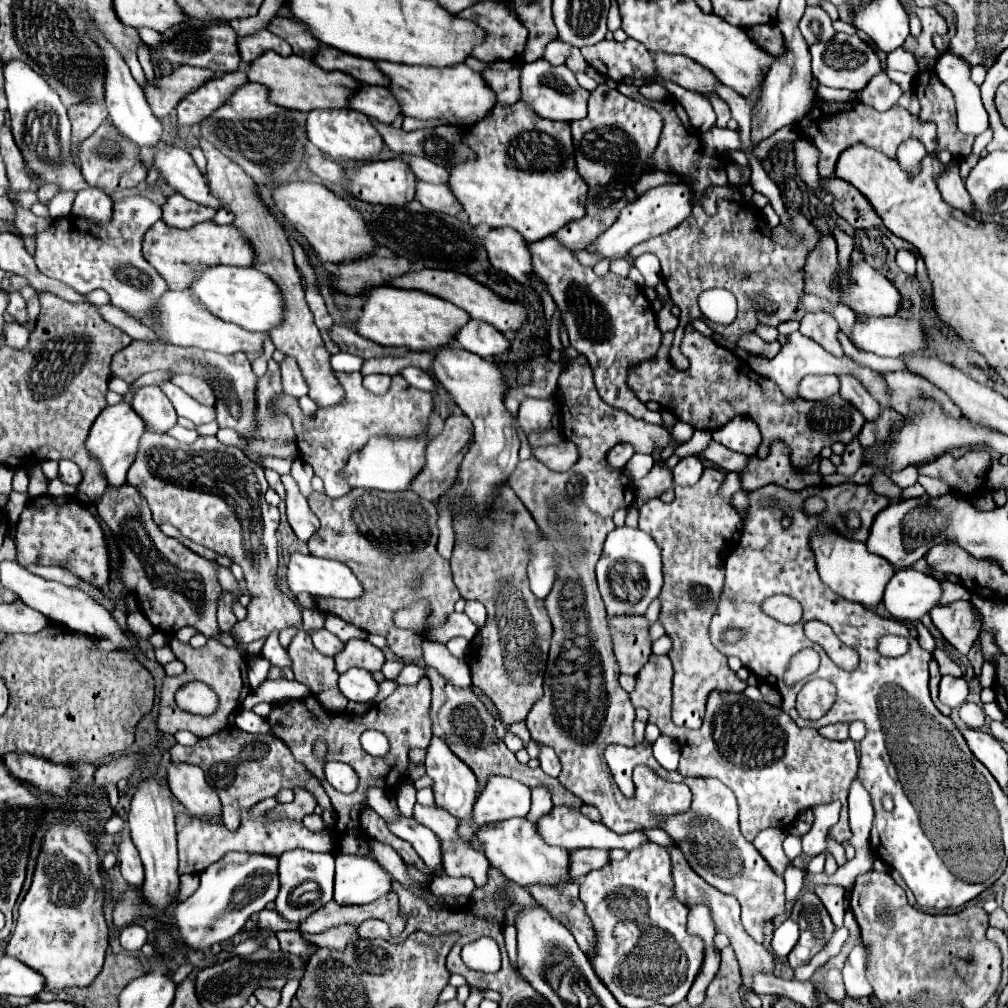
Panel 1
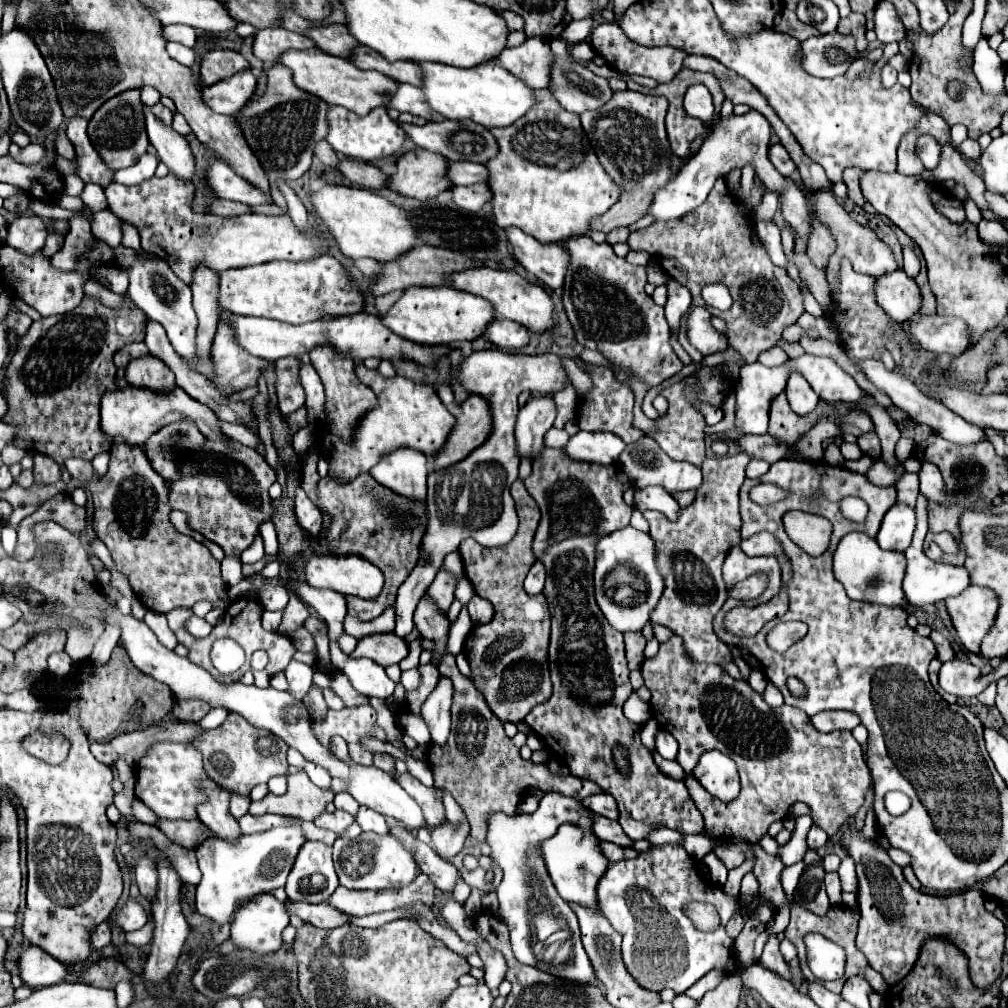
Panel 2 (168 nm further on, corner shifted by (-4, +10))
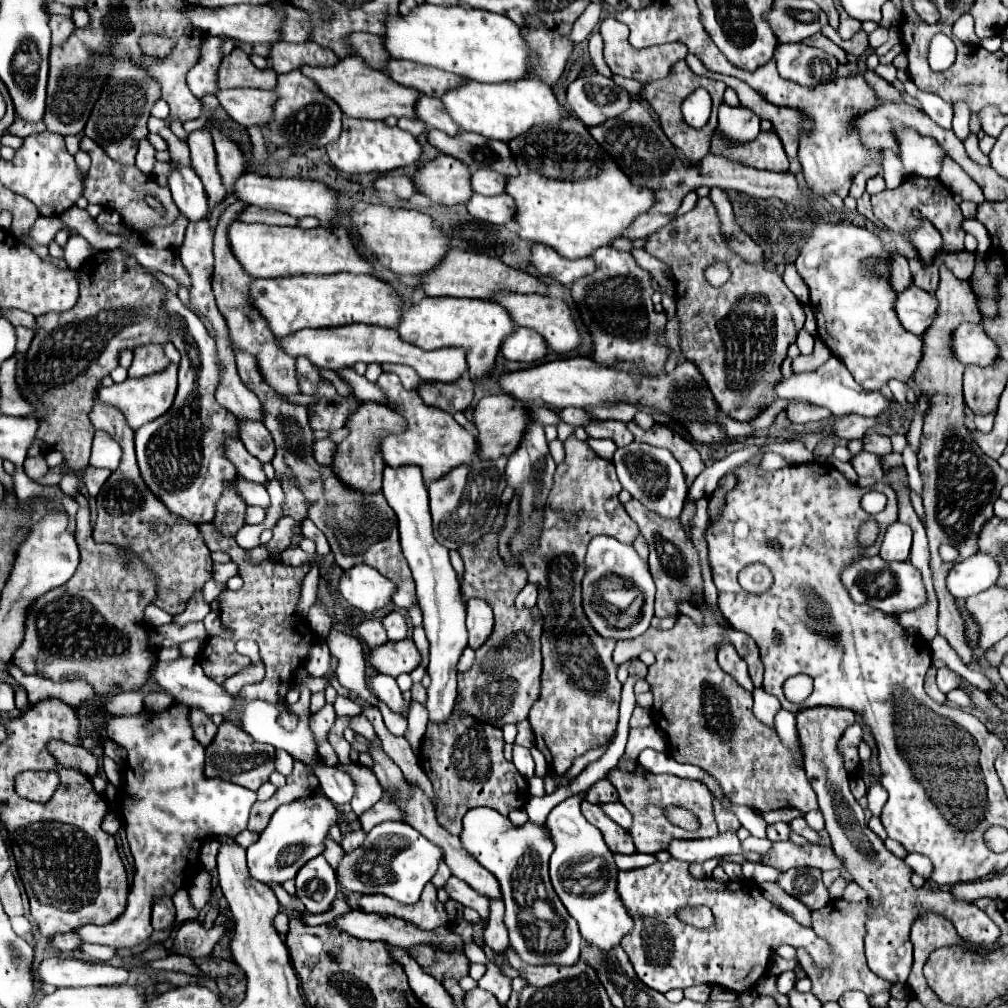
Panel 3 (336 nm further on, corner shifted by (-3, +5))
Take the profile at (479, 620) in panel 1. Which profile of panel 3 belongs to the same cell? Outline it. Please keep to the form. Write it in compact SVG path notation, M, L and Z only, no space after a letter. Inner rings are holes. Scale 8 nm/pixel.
M483 599L467 601L467 631L469 631L469 647L477 649L487 641L493 629L493 611Z

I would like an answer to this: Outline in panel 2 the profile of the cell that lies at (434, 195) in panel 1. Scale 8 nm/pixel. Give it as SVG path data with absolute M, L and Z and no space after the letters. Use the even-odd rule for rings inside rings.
M472 184L472 186L452 186L452 200L470 212L482 210L490 200L492 200L492 192L488 190L488 186L482 184Z

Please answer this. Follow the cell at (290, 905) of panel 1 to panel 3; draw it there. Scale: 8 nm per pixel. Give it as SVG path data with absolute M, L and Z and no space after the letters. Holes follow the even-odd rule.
M323 855L307 861L295 877L297 897L309 913L325 913L331 909L337 895L337 879L333 867Z

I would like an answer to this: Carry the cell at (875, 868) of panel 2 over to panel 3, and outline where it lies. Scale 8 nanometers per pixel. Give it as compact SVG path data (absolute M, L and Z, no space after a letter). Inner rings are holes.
M813 707L797 713L797 731L805 751L805 771L817 793L819 809L825 817L825 829L831 837L833 851L843 861L851 879L869 897L869 913L865 921L865 929L867 929L865 953L867 953L869 969L875 975L895 985L895 983L905 983L911 973L913 945L909 941L909 931L917 917L925 913L937 913L947 917L957 929L959 937L977 949L991 947L999 939L1001 931L987 917L987 913L983 913L973 903L955 897L953 893L949 895L941 891L935 893L933 889L925 889L925 887L915 889L911 885L911 869L907 869L903 859L897 859L893 853L889 853L883 841L871 829L865 829L863 809L859 807L853 793L849 791L849 775L843 769L843 765L835 765L839 761L837 741L843 735L843 731L853 723L855 723L855 713L847 709Z

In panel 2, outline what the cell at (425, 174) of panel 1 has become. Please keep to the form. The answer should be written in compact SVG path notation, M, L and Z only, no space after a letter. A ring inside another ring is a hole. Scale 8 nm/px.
M450 162L450 180L452 184L478 184L488 180L488 168L484 164L474 162Z

